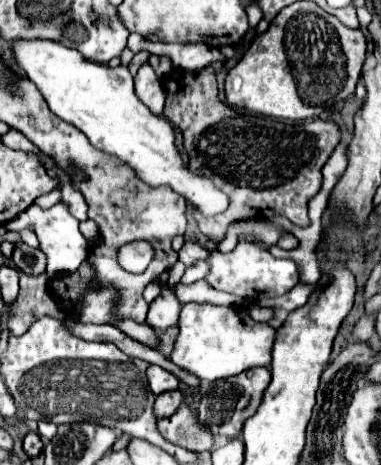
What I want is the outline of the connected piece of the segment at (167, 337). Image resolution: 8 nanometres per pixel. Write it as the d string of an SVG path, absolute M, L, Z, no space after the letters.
M174 327L174 329L168 329L168 331L160 333L160 339L162 339L162 345L158 347L158 351L160 351L160 353L164 353L166 357L170 357L170 353L172 353L172 347L174 347L174 341L176 341L176 335L178 335L178 327Z

